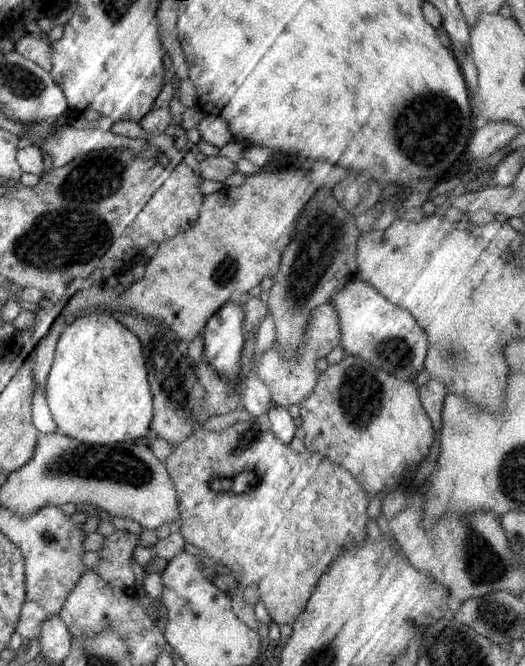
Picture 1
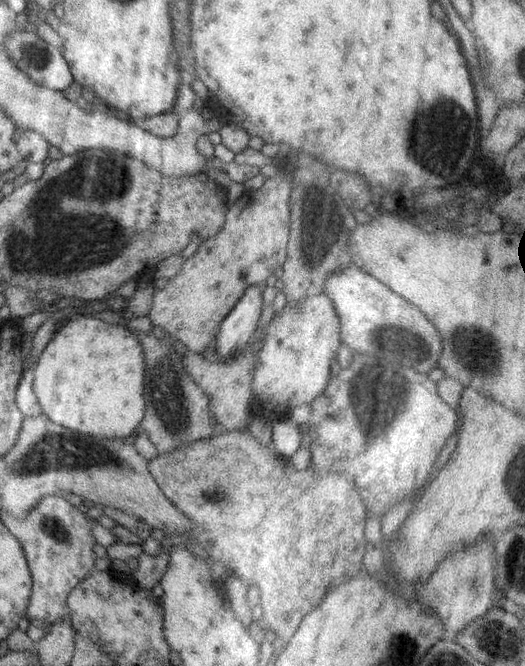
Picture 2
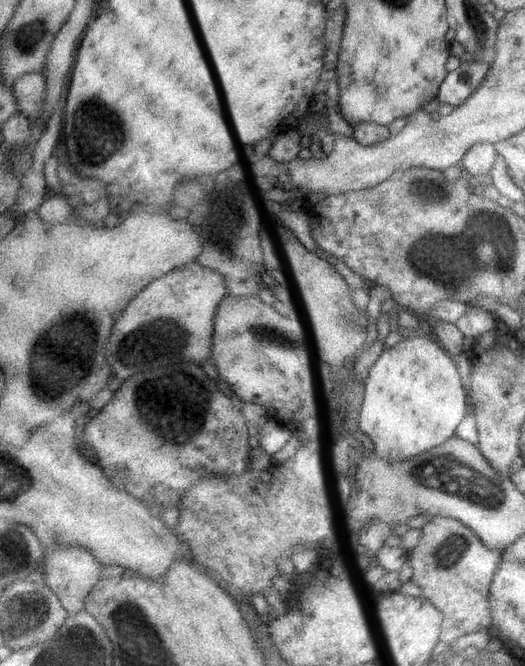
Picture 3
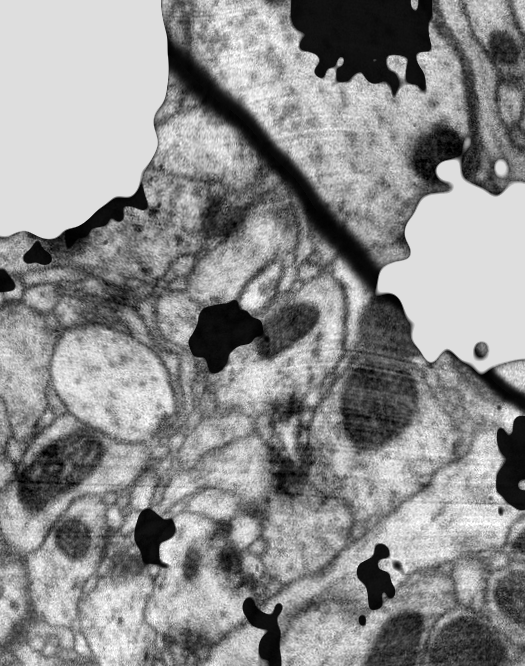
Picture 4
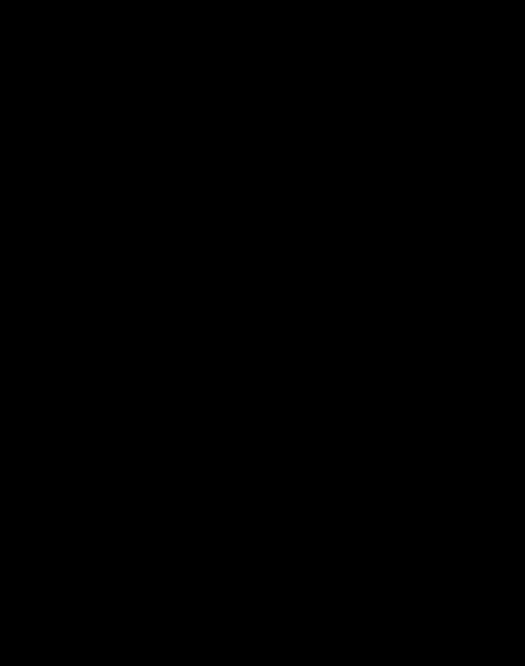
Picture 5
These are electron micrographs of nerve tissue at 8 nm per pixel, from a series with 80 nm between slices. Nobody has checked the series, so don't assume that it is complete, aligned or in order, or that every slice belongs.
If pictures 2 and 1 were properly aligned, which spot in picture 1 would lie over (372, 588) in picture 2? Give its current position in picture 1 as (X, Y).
(378, 571)

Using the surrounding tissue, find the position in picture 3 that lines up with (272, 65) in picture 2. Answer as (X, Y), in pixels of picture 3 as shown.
(248, 73)

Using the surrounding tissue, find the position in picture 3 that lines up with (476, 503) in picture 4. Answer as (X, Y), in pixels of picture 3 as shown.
(69, 513)

